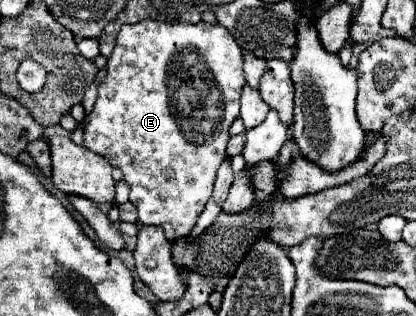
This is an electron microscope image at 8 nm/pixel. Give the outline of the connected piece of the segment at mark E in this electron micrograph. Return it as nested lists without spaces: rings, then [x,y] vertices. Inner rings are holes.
[[[142,20],[138,24],[132,26],[124,26],[118,32],[116,38],[116,46],[112,56],[108,58],[106,64],[106,78],[104,82],[100,82],[98,86],[98,98],[96,104],[92,108],[92,112],[86,116],[84,122],[84,146],[106,158],[110,162],[112,168],[118,168],[122,172],[122,180],[128,182],[130,186],[130,202],[136,206],[138,210],[138,222],[140,224],[154,224],[154,226],[162,226],[166,238],[172,242],[178,236],[188,236],[192,232],[192,228],[196,226],[198,216],[202,214],[208,198],[212,196],[212,188],[214,188],[214,180],[216,180],[216,172],[222,164],[222,160],[226,158],[226,144],[230,140],[228,128],[230,124],[238,118],[240,114],[240,92],[246,86],[244,80],[244,56],[240,46],[236,44],[236,40],[230,36],[230,32],[226,32],[226,28],[222,28],[222,24],[206,24],[206,22],[198,22],[198,24],[188,24],[188,22],[164,22],[164,20]]]

